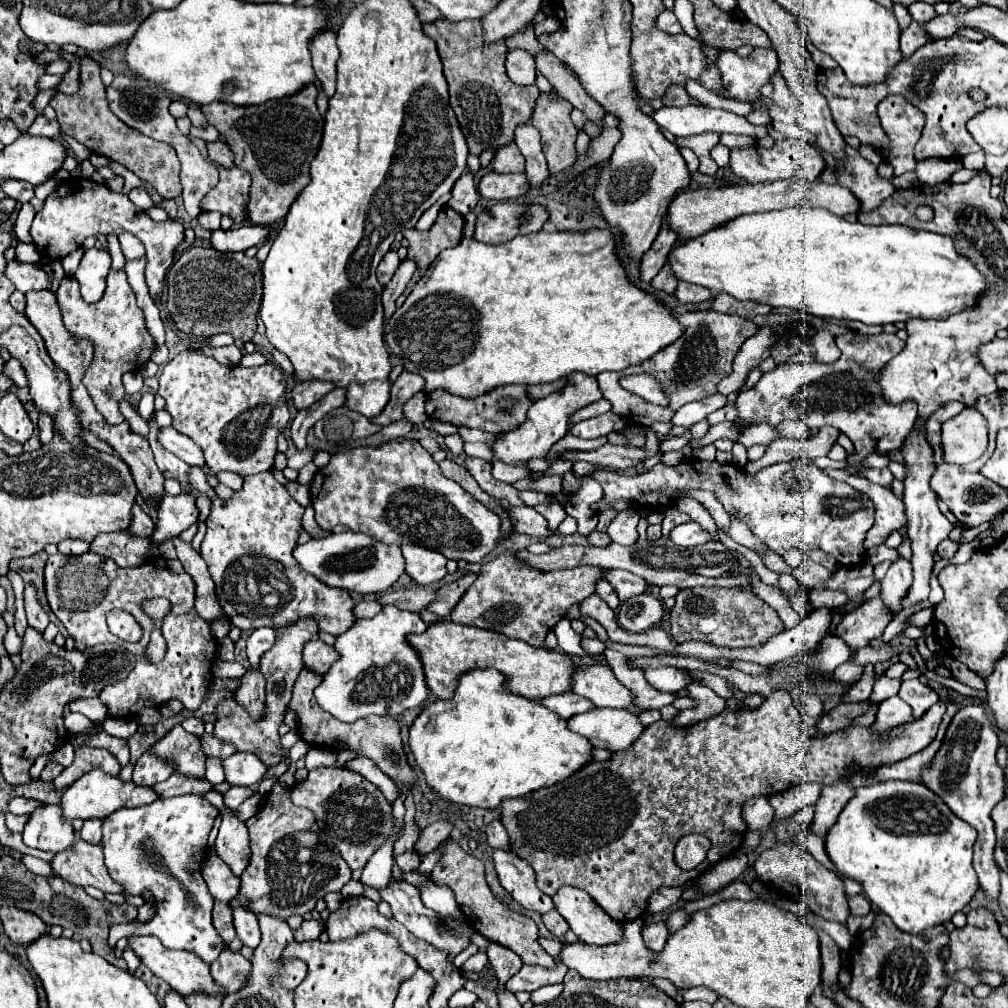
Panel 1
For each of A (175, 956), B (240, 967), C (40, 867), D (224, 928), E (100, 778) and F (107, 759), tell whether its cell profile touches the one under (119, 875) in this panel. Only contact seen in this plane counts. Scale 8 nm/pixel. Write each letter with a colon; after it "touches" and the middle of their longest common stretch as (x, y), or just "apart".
A: touches (185, 951)
B: touches (217, 956)
C: apart
D: touches (215, 927)
E: touches (129, 807)
F: apart

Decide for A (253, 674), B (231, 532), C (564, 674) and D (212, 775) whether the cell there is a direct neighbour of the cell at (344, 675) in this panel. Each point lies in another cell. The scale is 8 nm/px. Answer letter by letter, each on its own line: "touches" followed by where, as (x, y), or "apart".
A: apart
B: touches (346, 629)
C: touches (418, 657)
D: apart

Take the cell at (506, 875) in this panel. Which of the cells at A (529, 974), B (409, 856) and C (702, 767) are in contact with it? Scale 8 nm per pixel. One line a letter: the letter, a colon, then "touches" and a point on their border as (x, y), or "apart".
A: apart
B: apart
C: touches (533, 871)

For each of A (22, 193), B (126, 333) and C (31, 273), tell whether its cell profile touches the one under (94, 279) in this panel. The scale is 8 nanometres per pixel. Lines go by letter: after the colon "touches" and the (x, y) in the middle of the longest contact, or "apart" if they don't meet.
A: apart
B: touches (81, 294)
C: apart

